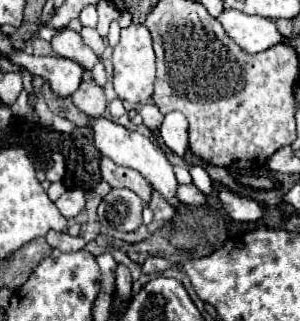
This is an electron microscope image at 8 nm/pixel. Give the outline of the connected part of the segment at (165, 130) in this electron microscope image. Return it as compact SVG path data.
M171 111L165 115L165 121L159 129L159 135L163 143L181 159L189 151L189 139L187 139L187 119L179 111Z

